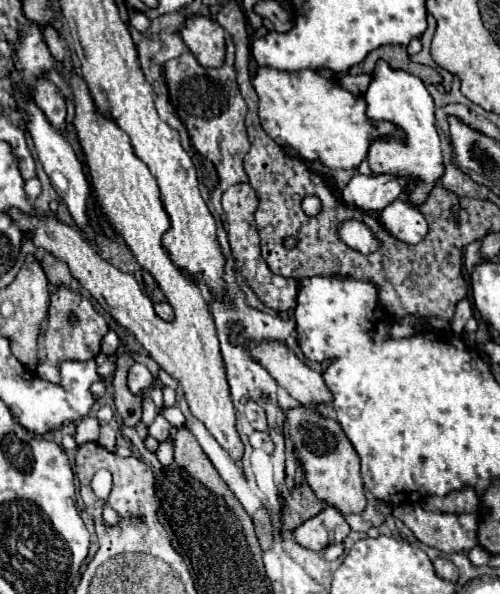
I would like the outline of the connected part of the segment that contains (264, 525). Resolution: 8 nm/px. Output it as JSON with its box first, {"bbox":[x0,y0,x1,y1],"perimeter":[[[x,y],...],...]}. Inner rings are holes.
{"bbox":[252,509,272,551],"perimeter":[[[262,509],[262,511],[256,511],[252,515],[252,521],[254,521],[254,527],[256,527],[256,537],[260,541],[260,547],[266,551],[272,547],[272,533],[270,533],[270,515]]]}

